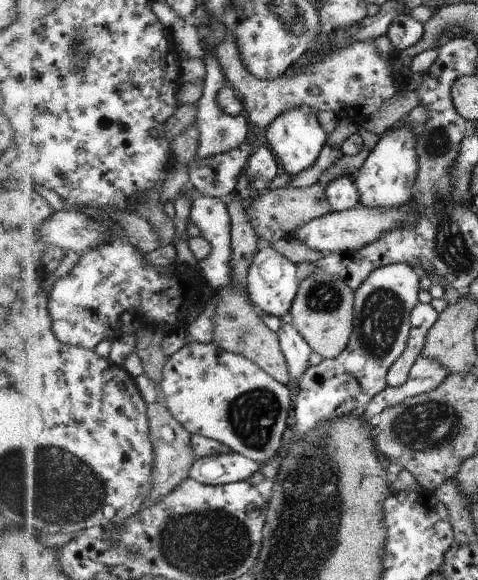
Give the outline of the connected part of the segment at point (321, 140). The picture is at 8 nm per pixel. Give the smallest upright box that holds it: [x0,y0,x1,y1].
[267,105,327,176]

